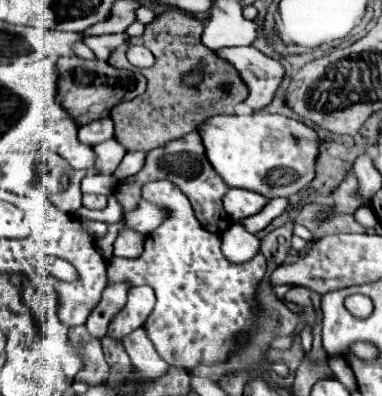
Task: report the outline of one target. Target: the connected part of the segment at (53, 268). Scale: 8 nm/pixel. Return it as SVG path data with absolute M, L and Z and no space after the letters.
M50 259L48 265L50 265L48 271L50 271L52 275L56 275L58 279L62 279L62 281L74 281L76 275L78 275L78 273L74 271L74 267L72 267L70 263L62 261L62 259Z

